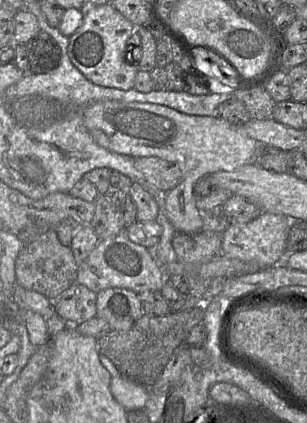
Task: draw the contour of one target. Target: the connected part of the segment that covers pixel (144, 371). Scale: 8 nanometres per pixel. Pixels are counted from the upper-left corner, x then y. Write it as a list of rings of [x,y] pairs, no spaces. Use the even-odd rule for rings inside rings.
[[[205,305],[183,308],[165,316],[144,314],[126,331],[110,330],[97,340],[99,353],[111,360],[119,374],[128,380],[151,388],[159,379],[174,350],[184,343],[189,331],[204,319]]]

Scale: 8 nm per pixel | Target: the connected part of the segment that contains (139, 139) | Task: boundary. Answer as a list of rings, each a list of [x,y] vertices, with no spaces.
[[[100,100],[89,105],[84,111],[84,123],[93,139],[100,146],[131,157],[155,156],[175,163],[182,172],[180,183],[166,192],[165,212],[177,232],[198,233],[203,231],[202,212],[196,206],[194,186],[204,176],[219,171],[235,171],[247,164],[256,164],[262,150],[269,147],[249,137],[239,126],[233,125],[219,116],[187,115],[170,107],[141,102],[121,102]]]

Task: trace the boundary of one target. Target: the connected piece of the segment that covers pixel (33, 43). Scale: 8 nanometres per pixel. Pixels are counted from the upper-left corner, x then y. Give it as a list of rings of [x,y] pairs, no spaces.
[[[40,31],[26,43],[29,72],[44,74],[55,70],[60,64],[61,51],[54,39]]]

